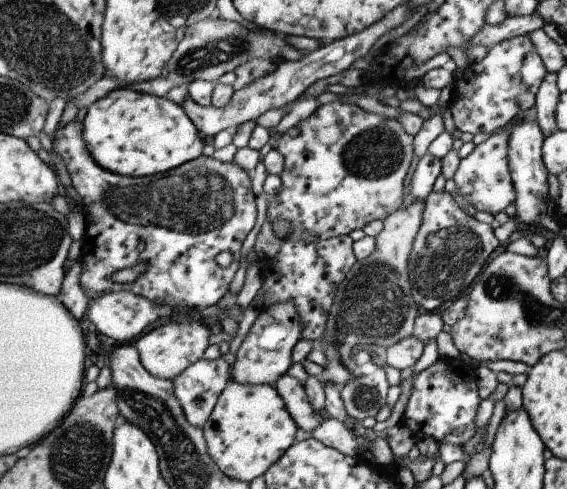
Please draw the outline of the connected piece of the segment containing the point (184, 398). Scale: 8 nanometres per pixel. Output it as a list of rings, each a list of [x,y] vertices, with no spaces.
[[[220,357],[216,361],[201,359],[172,379],[174,397],[180,402],[182,413],[190,424],[201,429],[229,379],[230,366]]]

